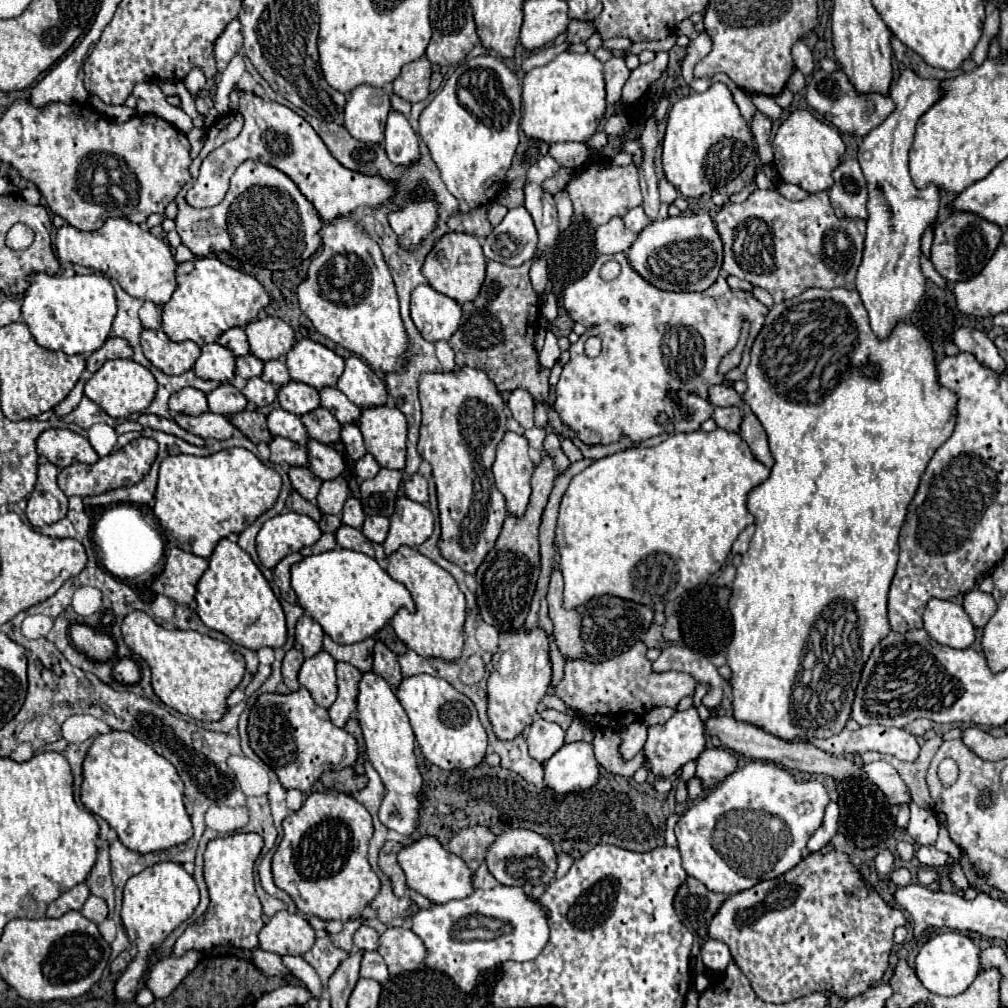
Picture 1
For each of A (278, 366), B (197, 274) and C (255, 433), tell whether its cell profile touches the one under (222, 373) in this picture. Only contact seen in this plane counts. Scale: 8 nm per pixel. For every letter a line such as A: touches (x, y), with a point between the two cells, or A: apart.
A: apart
B: touches (209, 343)
C: apart

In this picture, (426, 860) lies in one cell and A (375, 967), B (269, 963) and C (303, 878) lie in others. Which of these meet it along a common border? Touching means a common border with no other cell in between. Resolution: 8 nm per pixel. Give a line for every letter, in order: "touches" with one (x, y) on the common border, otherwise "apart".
A: apart
B: apart
C: apart

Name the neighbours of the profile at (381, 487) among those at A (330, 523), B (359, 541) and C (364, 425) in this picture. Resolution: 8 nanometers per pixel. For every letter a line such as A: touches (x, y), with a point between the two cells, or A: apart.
A: apart
B: apart
C: touches (390, 468)

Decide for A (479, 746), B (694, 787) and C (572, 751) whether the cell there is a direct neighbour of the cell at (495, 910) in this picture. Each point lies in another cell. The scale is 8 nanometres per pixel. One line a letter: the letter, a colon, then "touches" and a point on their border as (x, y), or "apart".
A: apart
B: apart
C: apart

